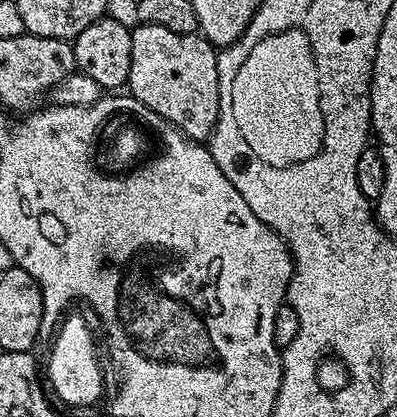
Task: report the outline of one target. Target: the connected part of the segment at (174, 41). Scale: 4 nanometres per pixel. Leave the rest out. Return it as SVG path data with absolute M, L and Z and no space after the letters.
M137 23L132 28L127 91L132 91L135 103L147 106L182 135L197 142L207 141L220 109L217 55L214 45L199 34L174 34L166 26Z

